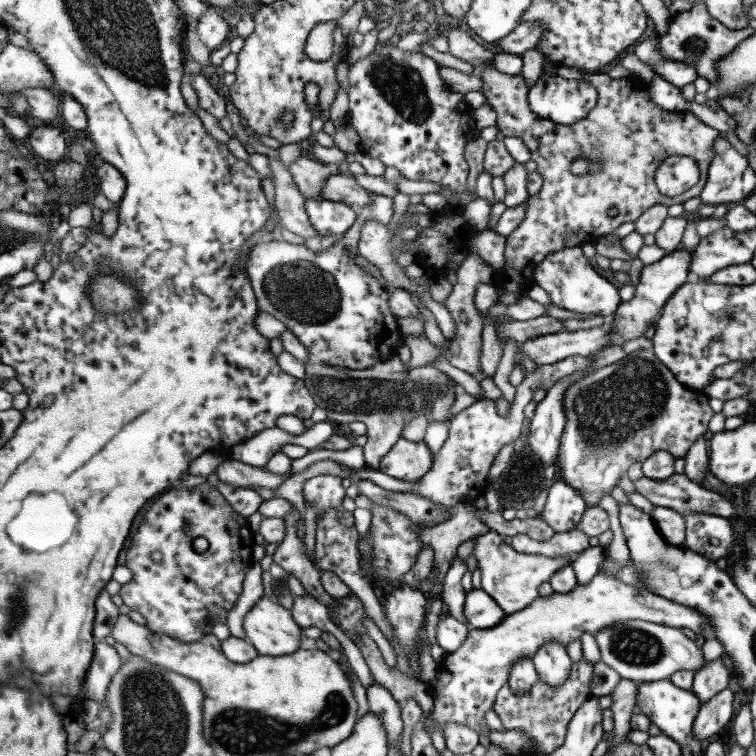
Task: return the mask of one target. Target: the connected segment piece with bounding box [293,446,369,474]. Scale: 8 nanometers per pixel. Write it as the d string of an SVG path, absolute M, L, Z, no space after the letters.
M349 446L347 450L323 450L323 448L317 448L317 450L311 450L307 452L307 456L299 458L293 462L293 474L309 468L311 464L319 462L319 460L333 460L333 462L339 462L341 466L345 468L351 468L351 470L363 470L363 468L369 468L367 464L367 458L365 458L365 448L361 446Z

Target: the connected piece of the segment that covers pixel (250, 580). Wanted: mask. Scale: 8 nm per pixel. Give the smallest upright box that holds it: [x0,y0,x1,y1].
[227,562,263,640]

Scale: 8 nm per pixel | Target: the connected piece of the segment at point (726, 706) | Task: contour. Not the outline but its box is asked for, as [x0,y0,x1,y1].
[693,688,733,744]

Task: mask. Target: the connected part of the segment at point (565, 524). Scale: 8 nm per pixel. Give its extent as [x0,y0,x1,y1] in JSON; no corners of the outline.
[541,480,585,532]

